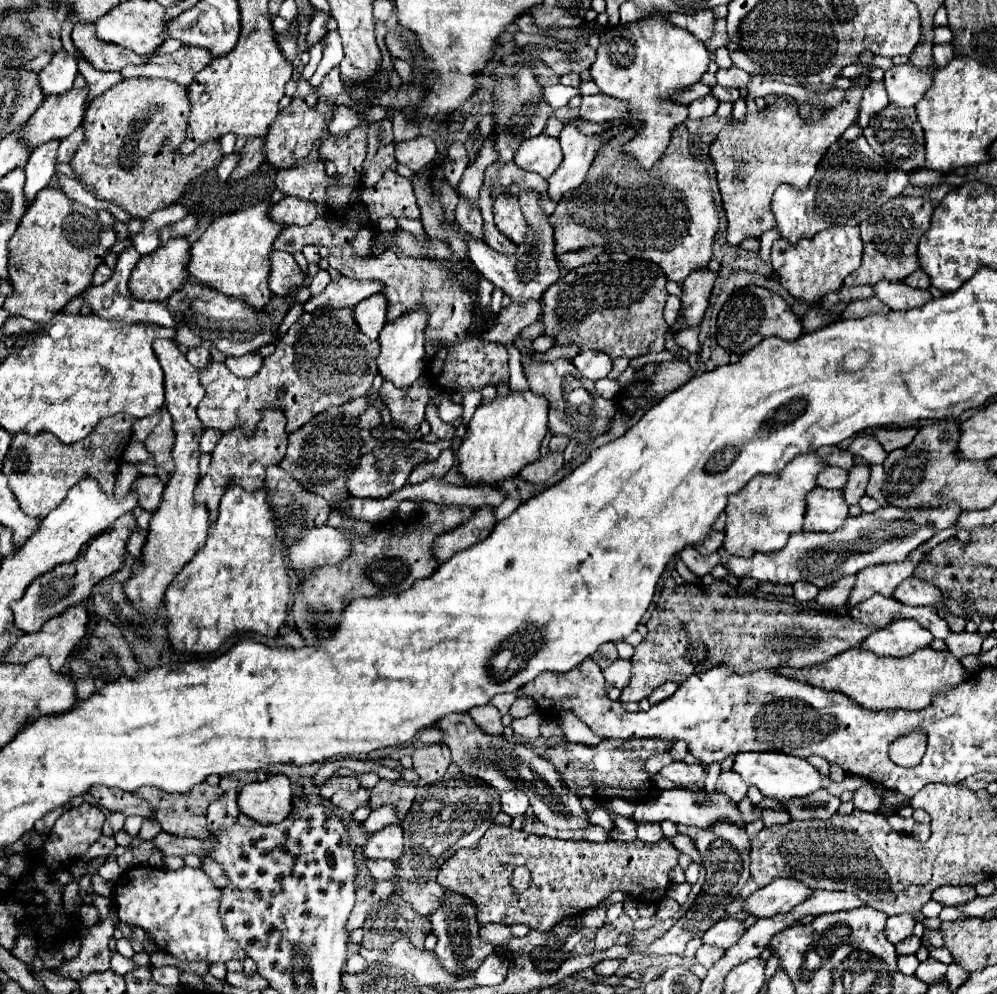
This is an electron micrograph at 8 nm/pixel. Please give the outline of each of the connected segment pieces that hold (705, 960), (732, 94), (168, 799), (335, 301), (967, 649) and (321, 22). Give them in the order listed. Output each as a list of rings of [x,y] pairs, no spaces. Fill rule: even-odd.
[[[699,946],[695,952],[695,960],[705,968],[711,968],[721,956],[723,956],[721,948],[709,948],[709,946]]]
[[[713,86],[711,94],[719,100],[719,102],[735,102],[739,98],[739,90],[735,88],[725,88],[725,86]]]
[[[197,784],[197,788],[191,788],[187,794],[169,794],[169,792],[161,792],[159,788],[145,786],[145,788],[139,788],[135,794],[151,802],[153,818],[161,824],[163,832],[169,832],[169,834],[175,834],[175,836],[189,836],[189,838],[205,840],[205,838],[209,838],[209,830],[207,830],[207,822],[205,822],[207,806],[213,800],[221,798],[223,790],[219,786],[211,786],[211,784]]]
[[[339,278],[339,282],[331,282],[321,294],[311,296],[303,304],[303,312],[317,312],[319,308],[353,308],[367,296],[379,294],[383,284],[375,280],[351,280]]]
[[[959,632],[959,634],[949,634],[947,640],[947,650],[957,658],[963,660],[969,654],[979,654],[981,652],[981,636],[977,632]]]
[[[315,12],[315,16],[313,16],[313,20],[311,20],[311,26],[309,26],[309,32],[305,34],[305,44],[307,46],[313,46],[313,44],[317,44],[317,42],[321,42],[323,40],[323,36],[327,34],[327,26],[325,26],[325,22],[327,22],[327,14],[323,14],[323,12]]]

